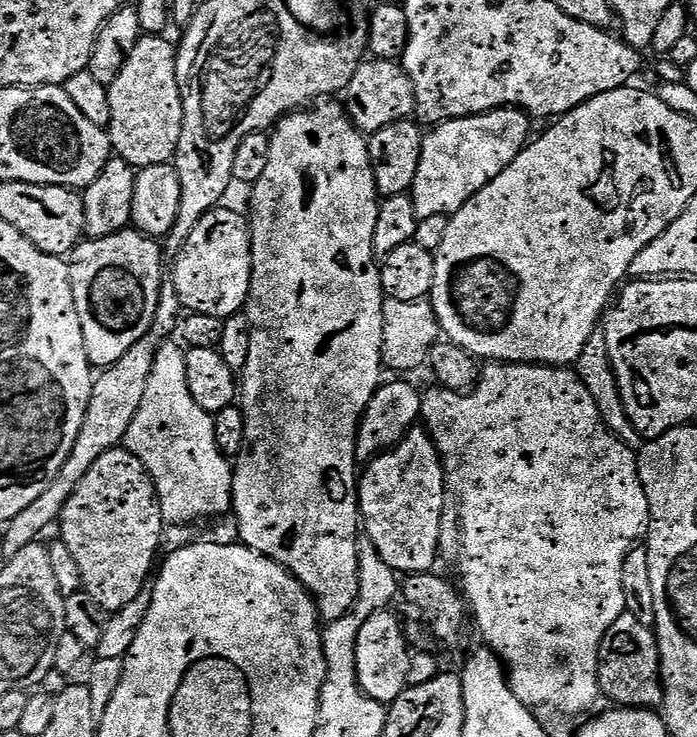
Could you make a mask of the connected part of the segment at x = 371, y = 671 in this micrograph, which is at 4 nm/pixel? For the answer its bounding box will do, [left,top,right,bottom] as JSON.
[356,610,412,706]

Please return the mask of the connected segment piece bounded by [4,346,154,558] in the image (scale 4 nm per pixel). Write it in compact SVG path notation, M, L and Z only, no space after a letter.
M130 346L118 362L111 364L109 368L103 369L92 381L92 393L90 402L86 410L86 418L82 422L82 430L78 430L78 438L74 438L74 450L70 450L70 458L66 458L66 463L62 465L62 470L58 470L58 478L46 486L45 492L22 514L18 514L12 520L7 521L4 532L4 552L5 557L11 558L26 546L37 543L41 539L40 535L48 527L55 525L60 518L60 511L64 509L64 504L74 494L78 482L86 478L86 470L106 454L106 450L119 448L124 444L124 435L130 430L130 422L134 422L134 414L138 414L138 406L142 406L142 398L146 394L146 382L150 382L150 374L154 366L152 348L136 348Z

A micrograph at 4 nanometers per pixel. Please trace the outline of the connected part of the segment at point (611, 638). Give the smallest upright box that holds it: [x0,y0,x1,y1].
[598,612,664,709]

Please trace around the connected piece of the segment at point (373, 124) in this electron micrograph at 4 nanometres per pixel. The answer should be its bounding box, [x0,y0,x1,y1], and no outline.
[342,59,416,134]

